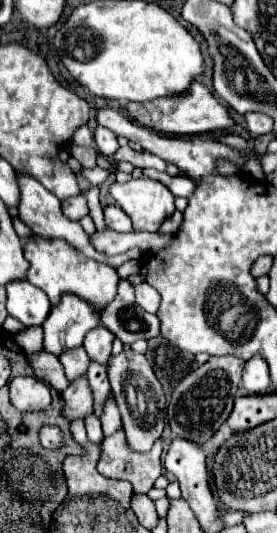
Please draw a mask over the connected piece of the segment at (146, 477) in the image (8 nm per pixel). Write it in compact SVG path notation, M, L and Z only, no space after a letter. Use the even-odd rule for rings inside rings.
M118 432L102 442L98 472L108 478L120 478L134 486L136 494L146 494L162 474L162 442L158 440L150 452L136 454L126 446L124 432Z

